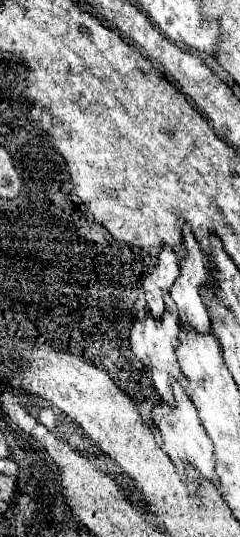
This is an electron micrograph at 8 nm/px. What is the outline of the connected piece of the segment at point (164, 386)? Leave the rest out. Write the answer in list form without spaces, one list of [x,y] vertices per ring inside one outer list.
[[[150,301],[146,305],[148,305],[146,315],[142,315],[134,323],[134,329],[130,329],[130,349],[134,349],[134,355],[142,361],[144,367],[150,367],[154,389],[160,395],[160,399],[166,403],[174,403],[172,381],[186,381],[186,377],[182,377],[178,357],[174,353],[174,349],[178,349],[178,333],[180,333],[178,317],[174,313],[172,303],[166,303],[166,317],[172,317],[172,319],[162,317],[162,321],[158,321],[158,315],[154,313],[154,309],[150,309]]]

